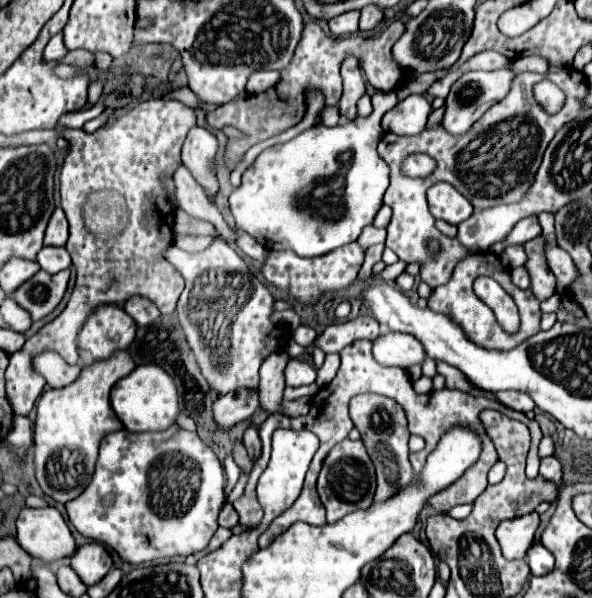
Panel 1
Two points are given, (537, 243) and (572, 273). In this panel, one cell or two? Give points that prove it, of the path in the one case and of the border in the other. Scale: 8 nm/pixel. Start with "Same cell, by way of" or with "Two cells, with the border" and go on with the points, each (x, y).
Two cells, with the border (546, 244), (542, 253), (545, 256), (545, 261), (547, 262), (548, 268), (554, 273), (554, 276), (556, 277), (557, 292)

